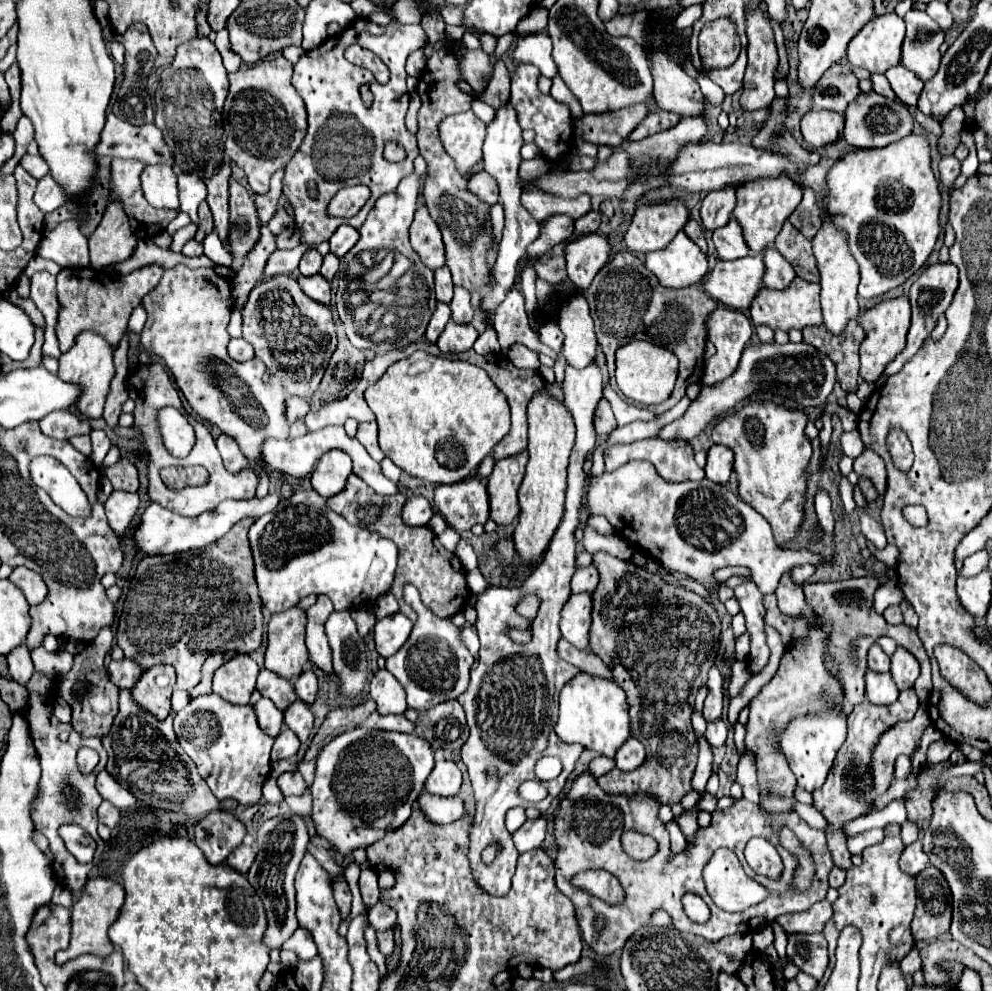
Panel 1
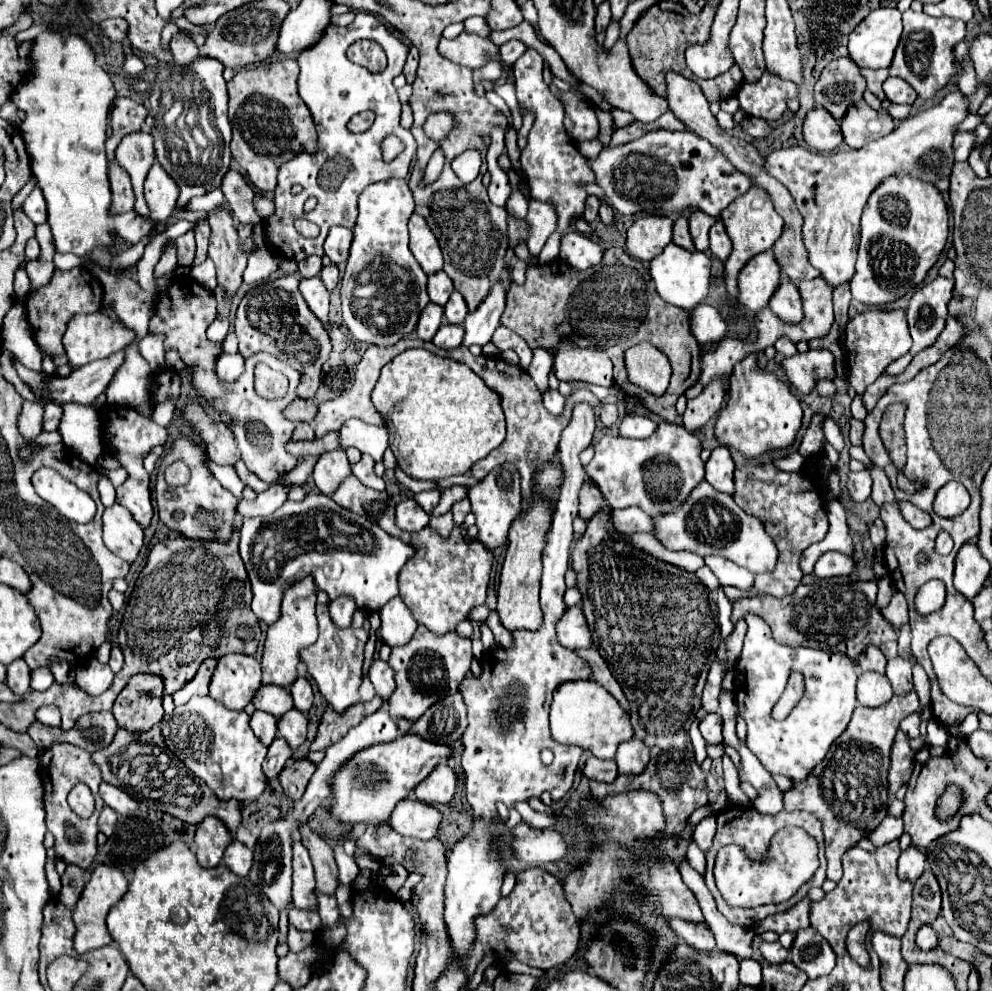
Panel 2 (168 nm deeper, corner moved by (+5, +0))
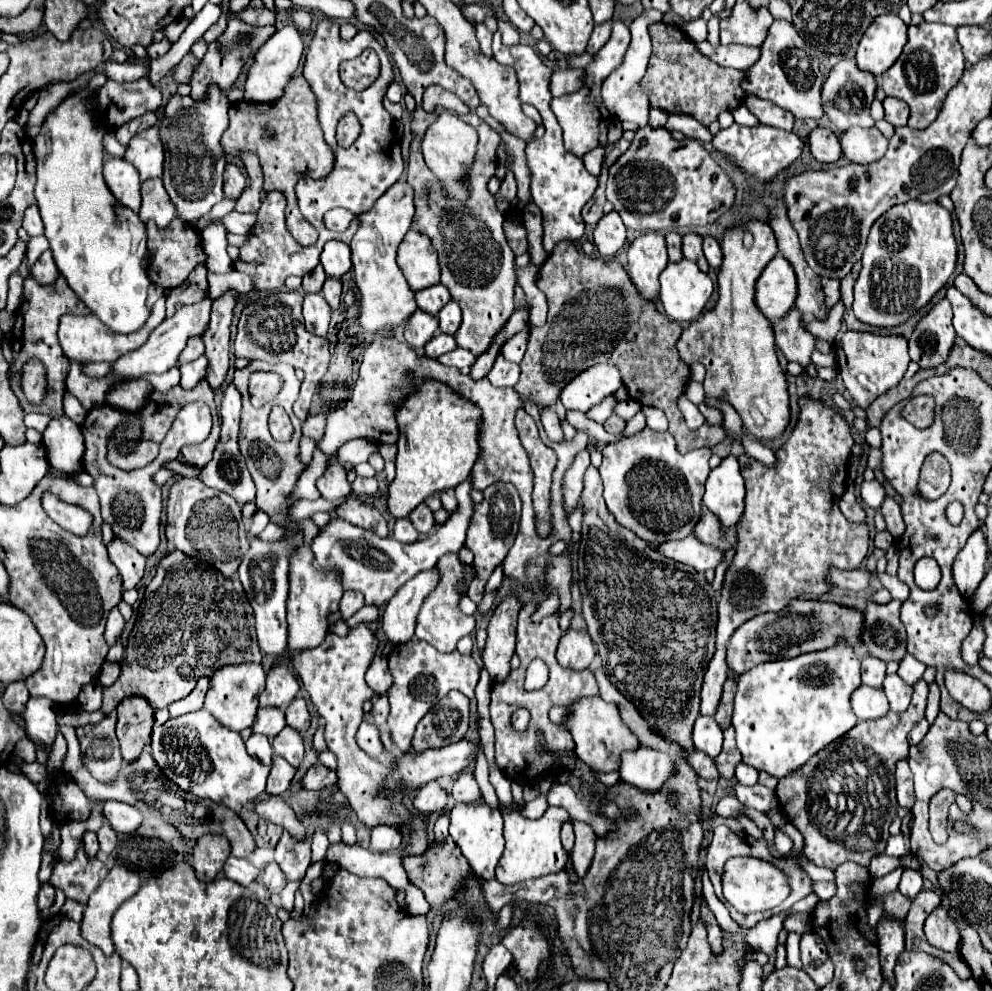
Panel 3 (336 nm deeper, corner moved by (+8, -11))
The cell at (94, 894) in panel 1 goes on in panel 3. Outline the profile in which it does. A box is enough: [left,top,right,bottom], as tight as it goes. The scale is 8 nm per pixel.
[80,866,140,956]

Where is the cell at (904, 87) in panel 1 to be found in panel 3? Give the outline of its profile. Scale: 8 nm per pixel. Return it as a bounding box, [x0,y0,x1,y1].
[884,98,910,126]

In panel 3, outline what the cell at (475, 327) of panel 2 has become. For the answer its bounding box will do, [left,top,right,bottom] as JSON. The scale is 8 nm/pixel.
[438,348,476,368]

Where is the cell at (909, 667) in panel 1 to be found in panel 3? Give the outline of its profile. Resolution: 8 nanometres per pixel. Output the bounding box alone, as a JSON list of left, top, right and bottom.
[884,674,912,712]

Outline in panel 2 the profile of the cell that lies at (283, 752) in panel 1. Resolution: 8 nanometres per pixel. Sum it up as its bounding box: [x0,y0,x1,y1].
[263,737,291,779]

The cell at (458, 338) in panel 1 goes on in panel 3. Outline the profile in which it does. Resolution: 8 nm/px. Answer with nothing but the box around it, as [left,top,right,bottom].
[426,332,458,358]

